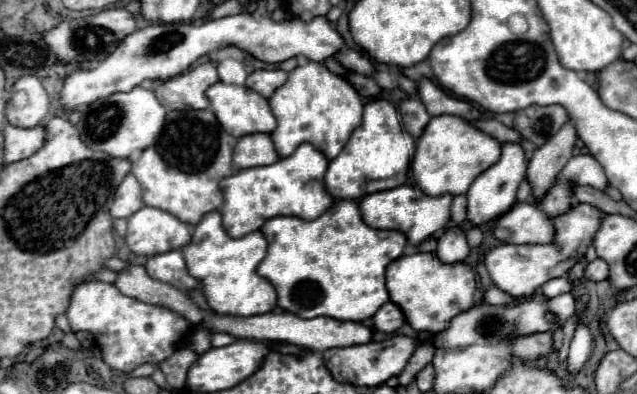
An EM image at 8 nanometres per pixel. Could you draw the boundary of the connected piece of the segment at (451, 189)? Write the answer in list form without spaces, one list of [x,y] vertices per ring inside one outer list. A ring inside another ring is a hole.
[[[435,116],[427,124],[423,136],[417,140],[415,158],[411,164],[411,182],[425,194],[465,194],[471,182],[499,160],[501,142],[481,132],[471,122],[455,116]]]

